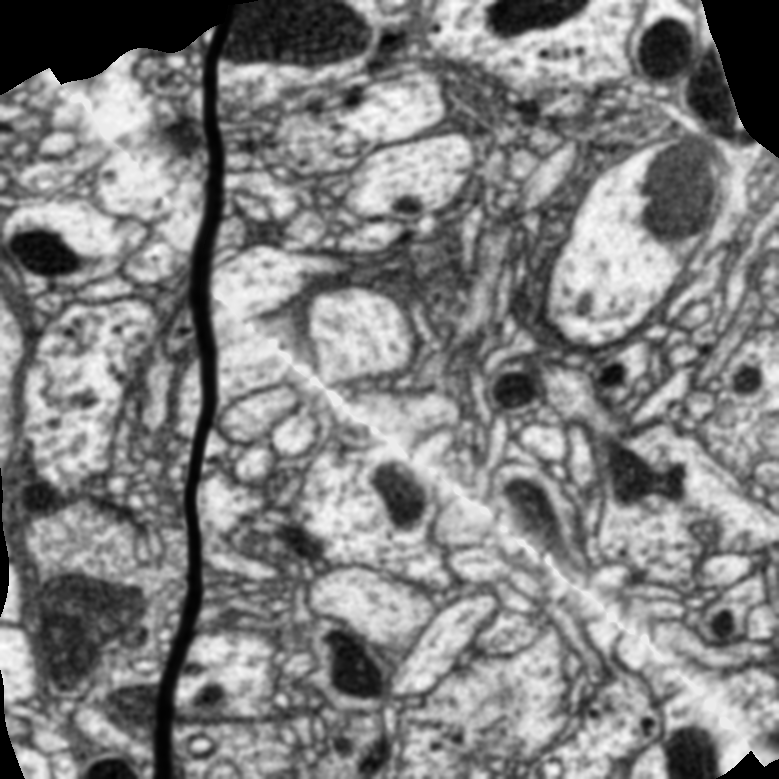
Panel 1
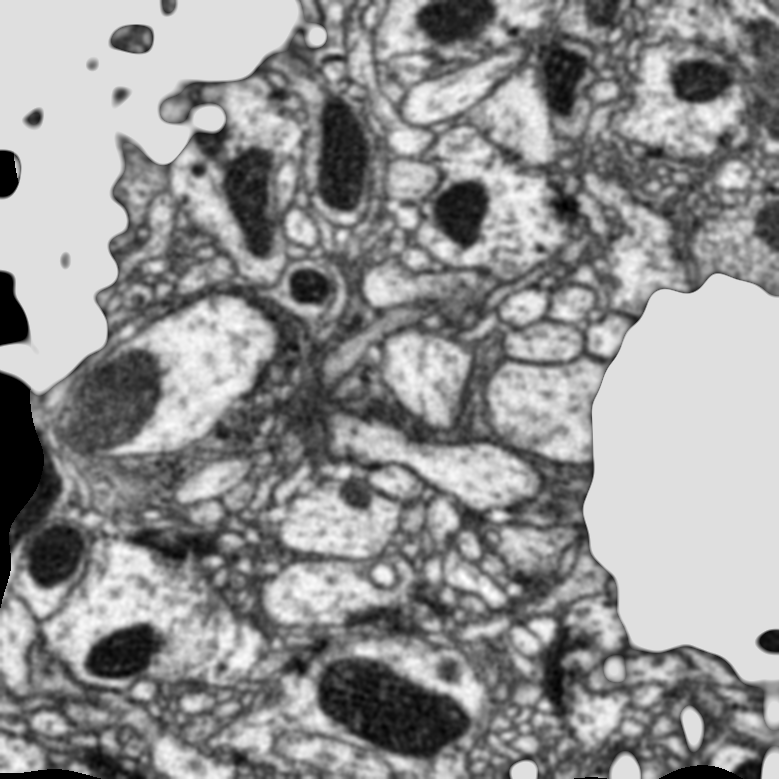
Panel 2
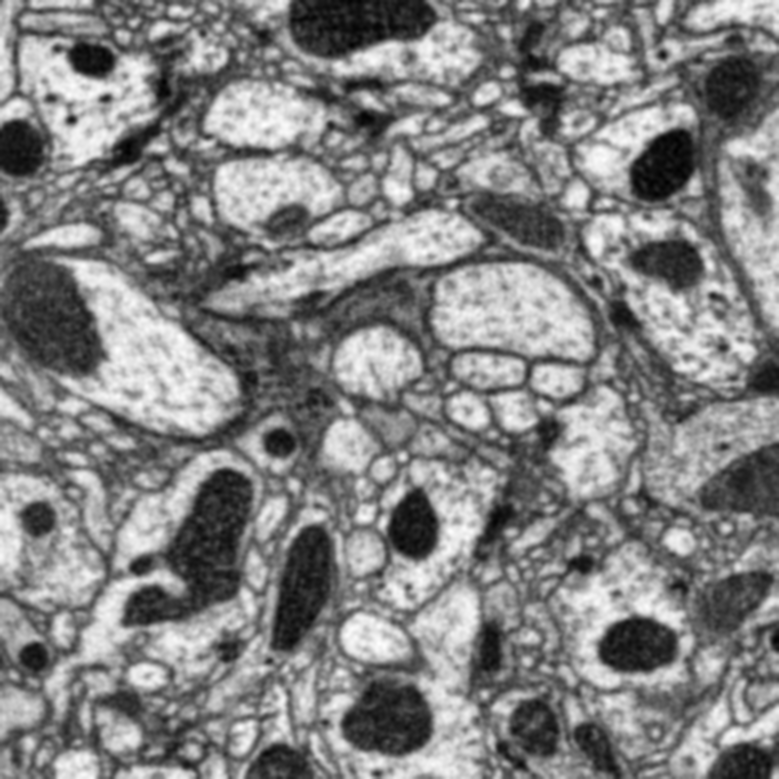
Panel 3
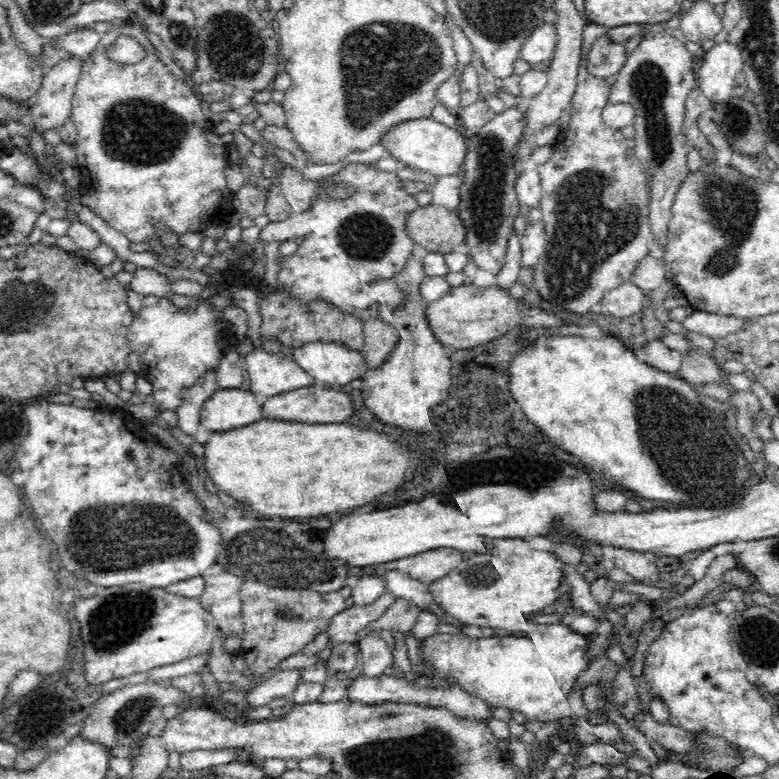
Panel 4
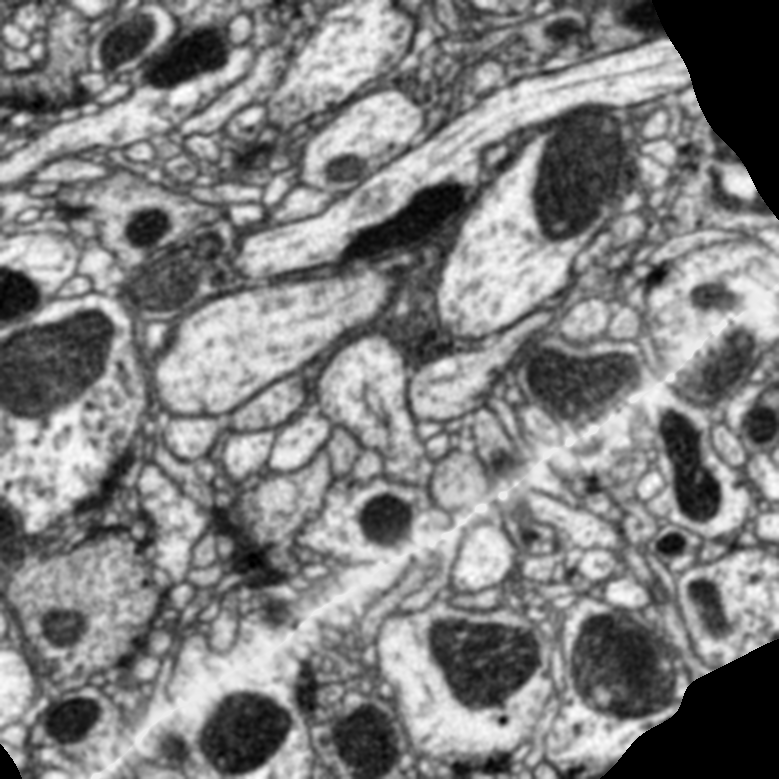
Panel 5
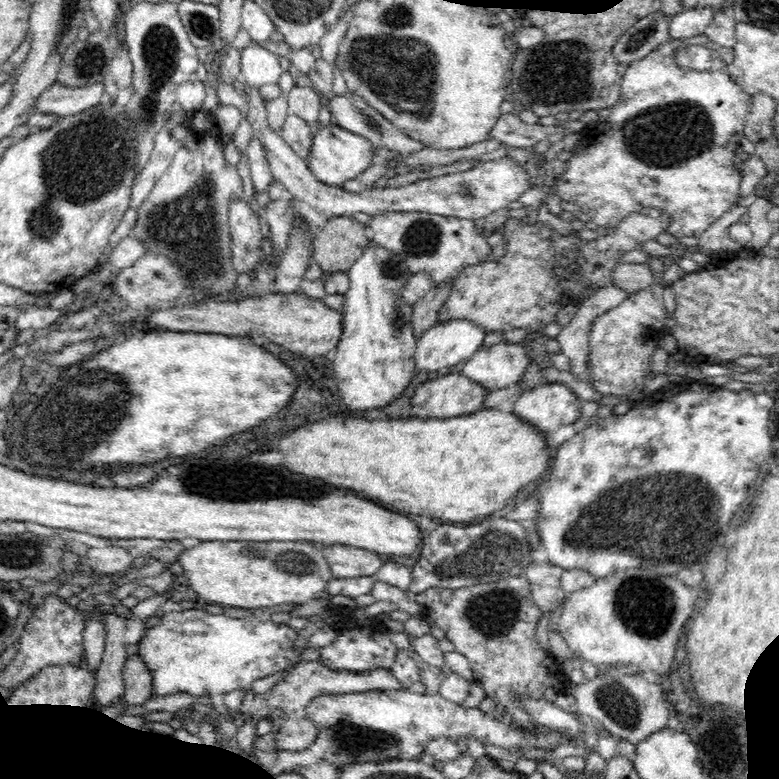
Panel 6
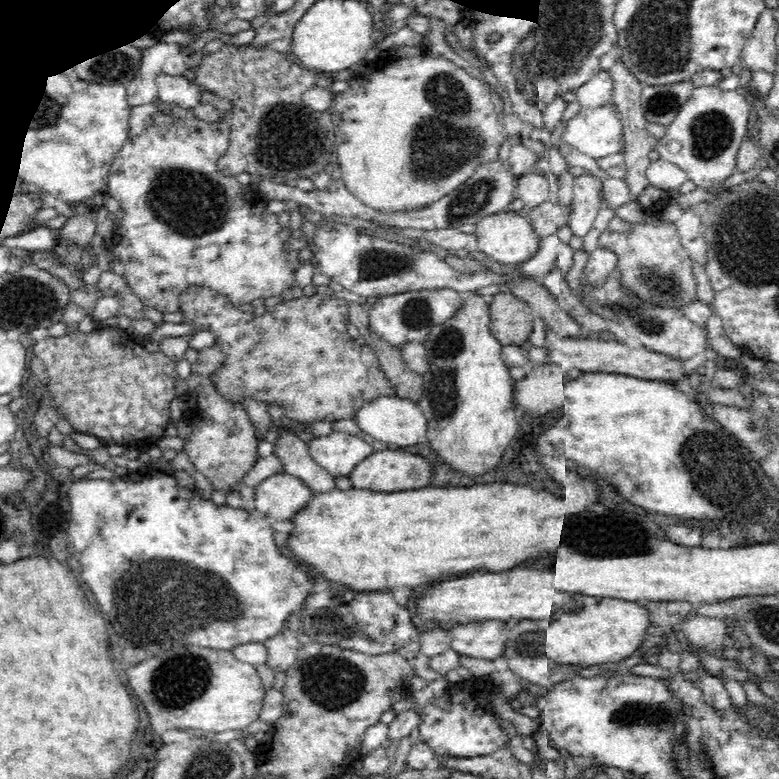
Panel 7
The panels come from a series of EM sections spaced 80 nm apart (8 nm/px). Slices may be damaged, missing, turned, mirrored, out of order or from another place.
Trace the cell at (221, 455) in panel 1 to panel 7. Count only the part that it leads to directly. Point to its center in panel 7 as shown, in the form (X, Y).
(283, 496)

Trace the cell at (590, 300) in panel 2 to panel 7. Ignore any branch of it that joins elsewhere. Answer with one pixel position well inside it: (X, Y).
(337, 453)

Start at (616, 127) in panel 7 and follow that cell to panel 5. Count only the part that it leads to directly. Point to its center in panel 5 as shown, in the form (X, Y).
(597, 564)

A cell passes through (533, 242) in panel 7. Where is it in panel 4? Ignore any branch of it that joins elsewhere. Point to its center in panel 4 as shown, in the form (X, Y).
(425, 145)

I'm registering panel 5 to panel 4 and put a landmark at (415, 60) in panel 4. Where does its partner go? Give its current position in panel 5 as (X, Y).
(511, 649)

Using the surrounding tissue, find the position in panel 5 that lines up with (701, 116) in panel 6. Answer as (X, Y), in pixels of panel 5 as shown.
(227, 765)

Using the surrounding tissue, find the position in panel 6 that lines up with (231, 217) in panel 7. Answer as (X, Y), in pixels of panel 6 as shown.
(620, 148)

